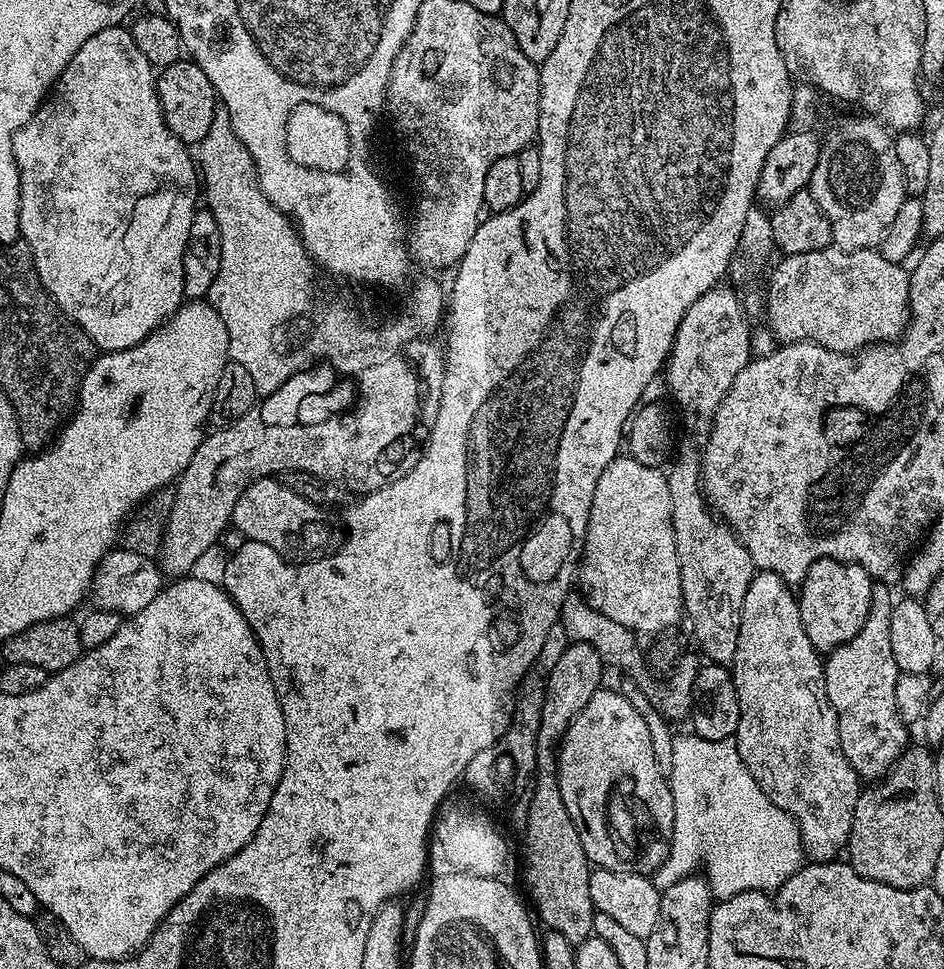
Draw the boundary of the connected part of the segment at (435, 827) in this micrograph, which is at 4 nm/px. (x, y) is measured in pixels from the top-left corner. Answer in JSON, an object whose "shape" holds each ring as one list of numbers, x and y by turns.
{"shape":[[454,796,445,797,441,808,437,809,436,818,432,820,432,828,428,837,428,881,426,892,436,892,436,884,440,880,492,880,492,884,500,884,500,888,508,888,508,892,516,888,518,880,518,862,512,859,512,852,499,830,478,810,464,802,458,802]]}

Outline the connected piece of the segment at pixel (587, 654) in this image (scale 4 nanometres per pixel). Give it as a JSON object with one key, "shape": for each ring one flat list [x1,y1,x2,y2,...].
{"shape":[[586,642,569,643,568,649,557,658,544,680,544,701,540,711,540,725,536,739,536,785,530,800,529,817,522,829,524,836,524,862,522,858,522,880,528,883,532,891,532,900,536,903,535,915,545,929,562,934,573,946,580,944,587,936,592,935,592,917,594,909,590,898,590,861,582,850,582,838,578,838,578,830,566,810,566,802,562,802,562,790,556,781,556,762,558,759,557,745,566,734,570,722,580,713,582,706,594,698,596,691,602,687,606,667,600,660,599,652]]}

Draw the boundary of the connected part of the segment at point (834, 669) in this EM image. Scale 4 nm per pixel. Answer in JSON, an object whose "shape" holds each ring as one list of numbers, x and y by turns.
{"shape":[[877,583,872,589,872,605,862,630,858,630,848,644,839,644,832,649,824,660,826,694,836,711,842,750,850,766,854,766,857,776,868,782,876,782,887,776,888,769,910,744,909,729,894,702,894,686,901,671,890,650,893,603,891,590]]}

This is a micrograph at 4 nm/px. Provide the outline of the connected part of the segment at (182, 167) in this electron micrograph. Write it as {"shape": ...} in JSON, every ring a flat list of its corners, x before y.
{"shape":[[127,27,98,30,98,34,94,34,94,38,87,40,82,50,70,58,66,70,62,70,50,95,36,109,30,122,12,134,14,158,20,171,20,234,23,243,28,244,34,254,42,286,52,295,57,306,96,343,101,353,121,352,138,346,165,320,169,320,186,300,182,258,188,249,190,222,194,222,194,214,198,211,196,199,199,201,202,196,202,180,189,145,181,142,166,126,156,93,156,77,152,64,146,62]]}

